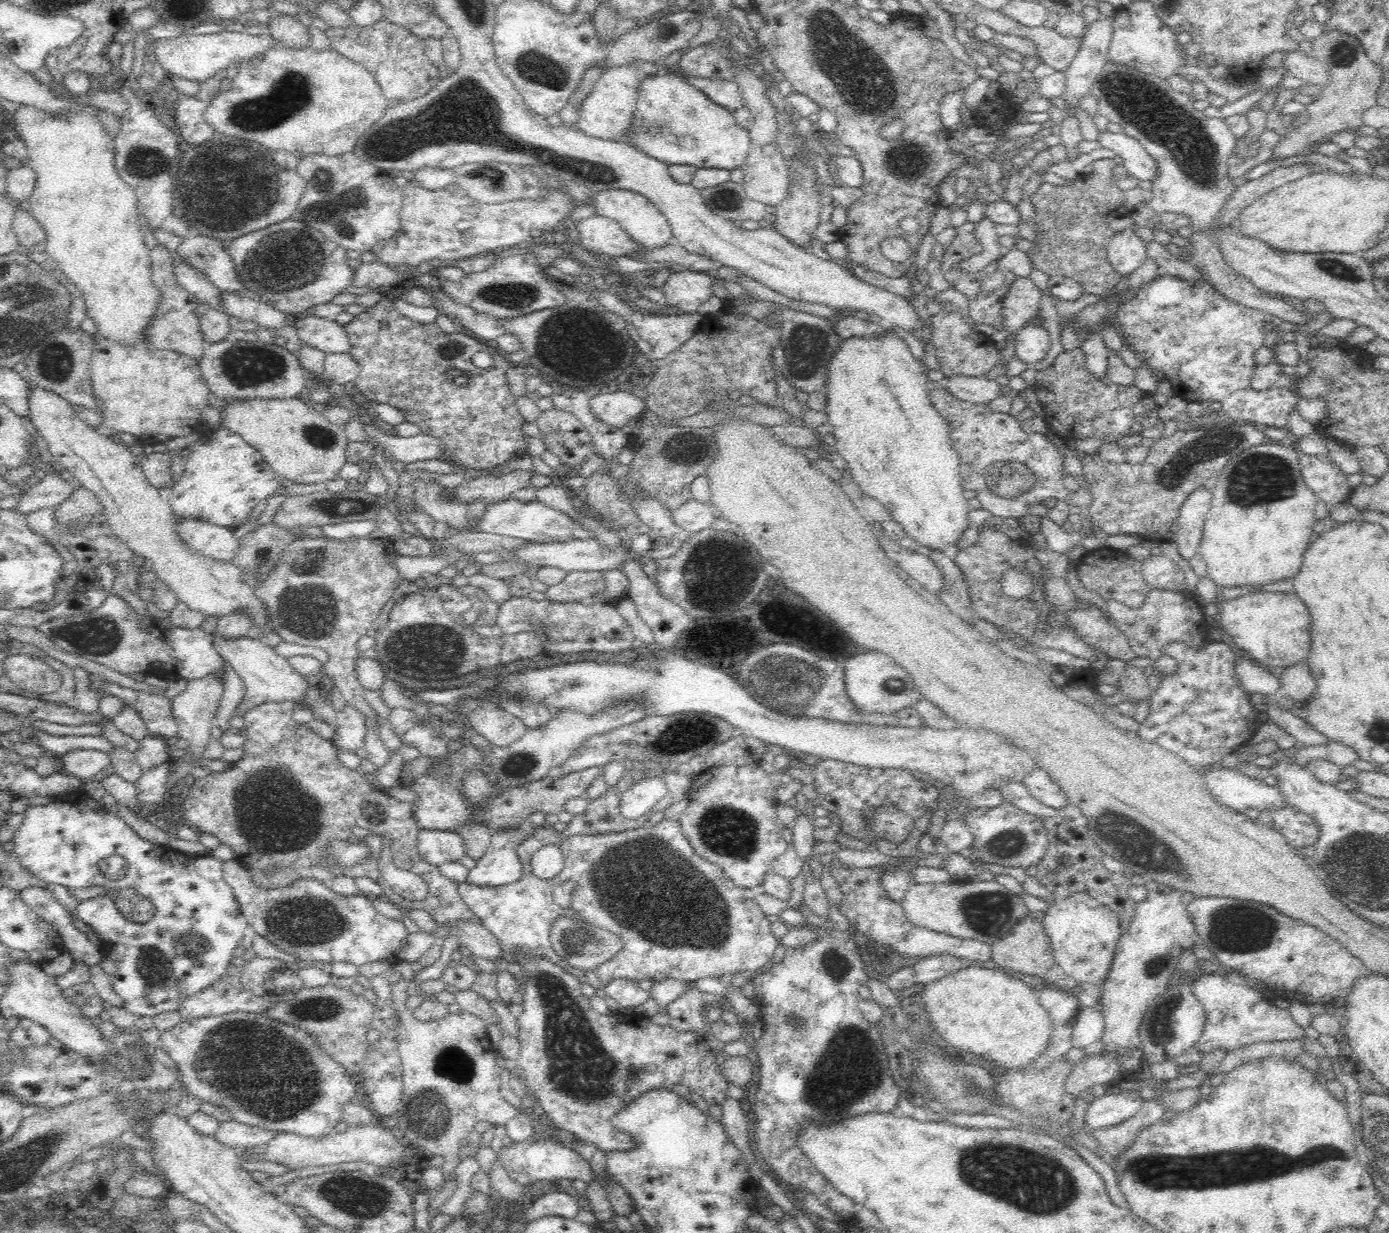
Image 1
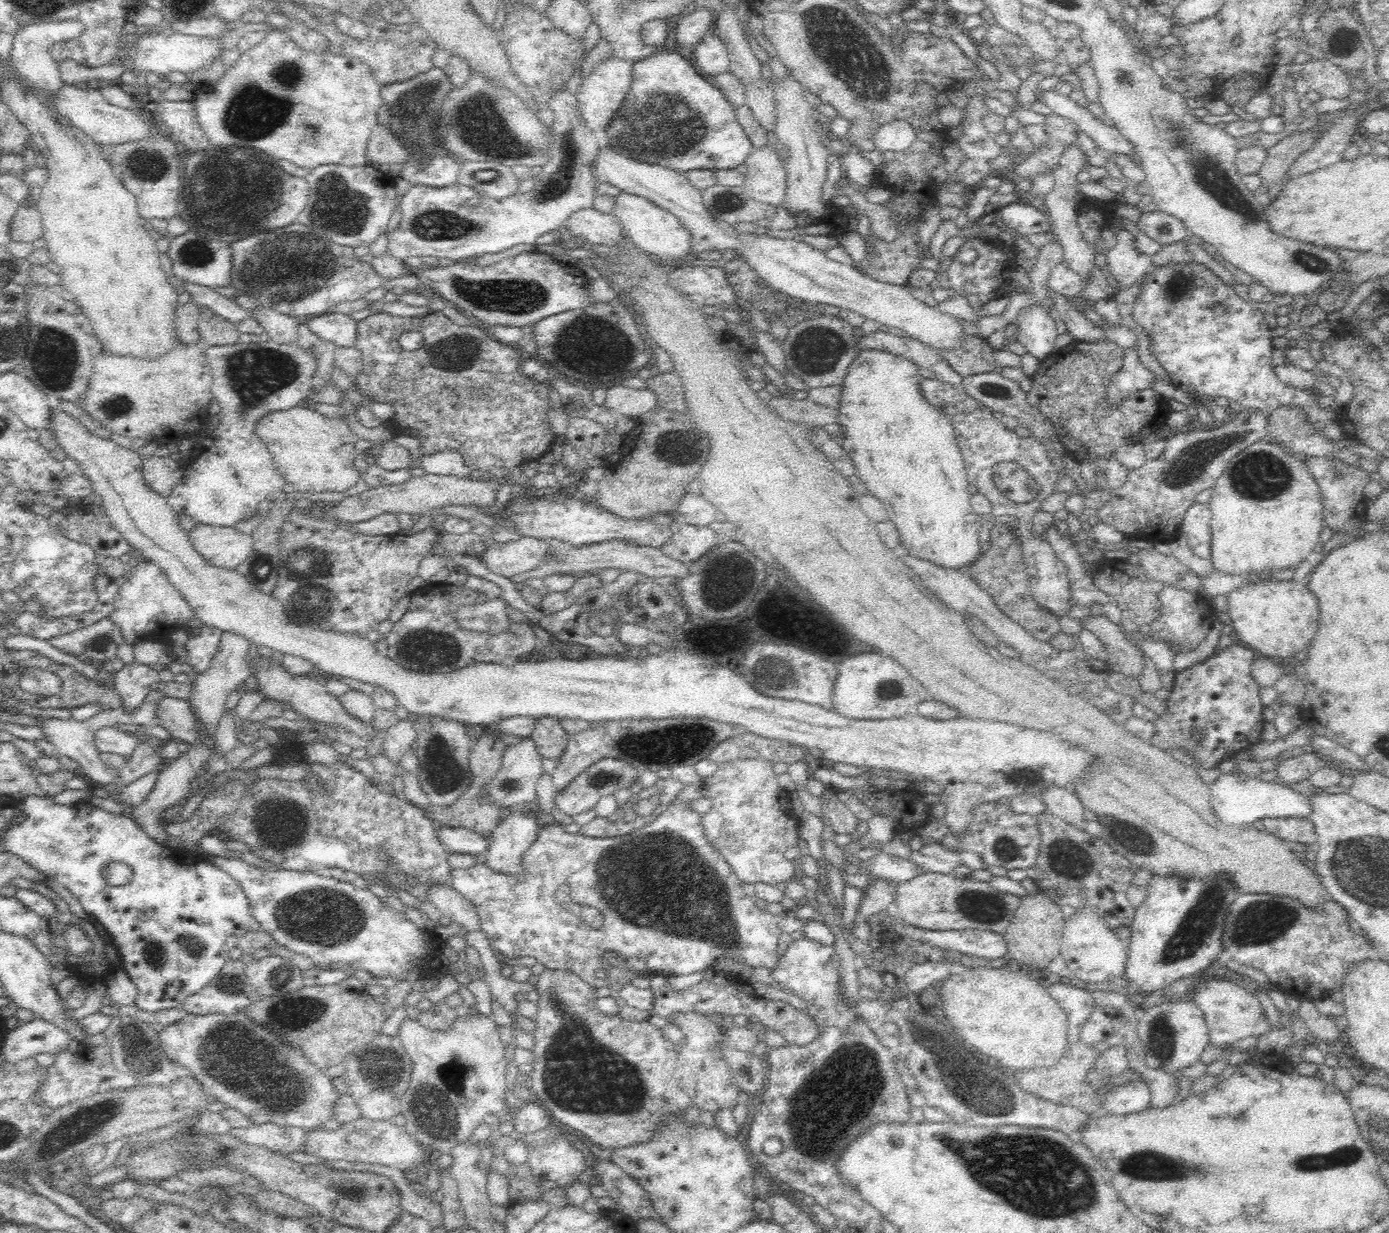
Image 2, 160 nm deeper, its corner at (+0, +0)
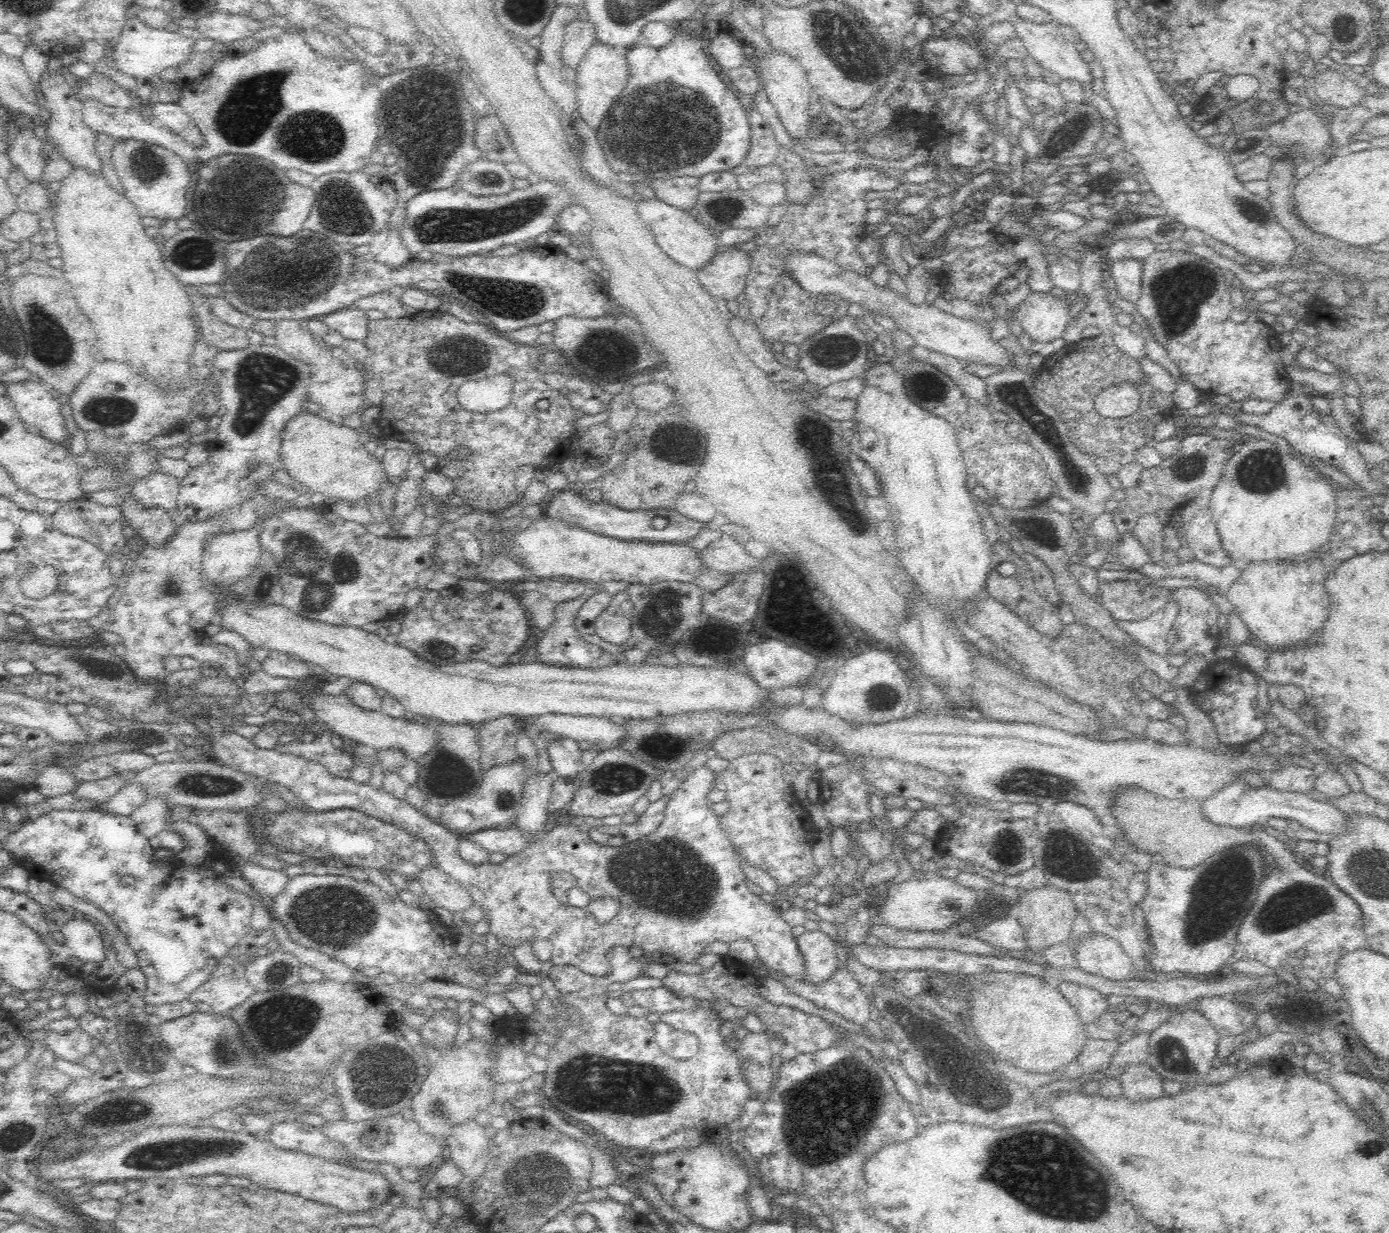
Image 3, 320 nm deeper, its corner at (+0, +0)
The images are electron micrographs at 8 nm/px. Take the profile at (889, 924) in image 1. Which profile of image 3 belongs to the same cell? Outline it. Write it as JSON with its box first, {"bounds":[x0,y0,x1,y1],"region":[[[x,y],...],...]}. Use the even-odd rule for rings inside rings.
{"bounds":[971,914,1026,950],"region":[[[1008,914],[1004,918],[996,919],[989,925],[983,926],[979,931],[971,934],[992,946],[999,946],[1006,950],[1024,950],[1026,937],[1024,927],[1019,923],[1016,914]]]}

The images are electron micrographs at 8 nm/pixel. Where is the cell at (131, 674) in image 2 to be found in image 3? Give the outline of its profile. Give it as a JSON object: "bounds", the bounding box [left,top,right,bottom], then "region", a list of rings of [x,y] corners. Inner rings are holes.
{"bounds":[100,490,287,681],"region":[[[258,490],[251,498],[240,505],[232,506],[228,510],[220,510],[210,514],[204,520],[189,520],[174,530],[174,536],[160,544],[144,544],[133,561],[131,575],[127,578],[126,586],[122,589],[120,600],[111,610],[107,622],[100,626],[101,630],[114,632],[122,638],[125,653],[122,655],[125,663],[139,676],[142,681],[148,678],[162,678],[168,672],[164,660],[168,657],[192,656],[196,660],[211,665],[211,662],[220,662],[220,650],[200,650],[196,644],[195,630],[204,628],[214,621],[215,606],[218,598],[218,587],[209,584],[203,576],[203,548],[210,537],[219,534],[242,532],[260,526],[276,506],[285,507],[287,504],[280,499],[271,499],[266,496],[266,491]]]}

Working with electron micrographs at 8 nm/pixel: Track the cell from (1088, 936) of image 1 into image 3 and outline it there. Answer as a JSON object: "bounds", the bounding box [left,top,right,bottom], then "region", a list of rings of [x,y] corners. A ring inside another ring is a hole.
{"bounds":[1075,935,1136,981],"region":[[[1094,935],[1082,941],[1075,952],[1078,967],[1086,973],[1112,981],[1130,981],[1136,978],[1136,967],[1125,954],[1120,943],[1104,935]]]}

